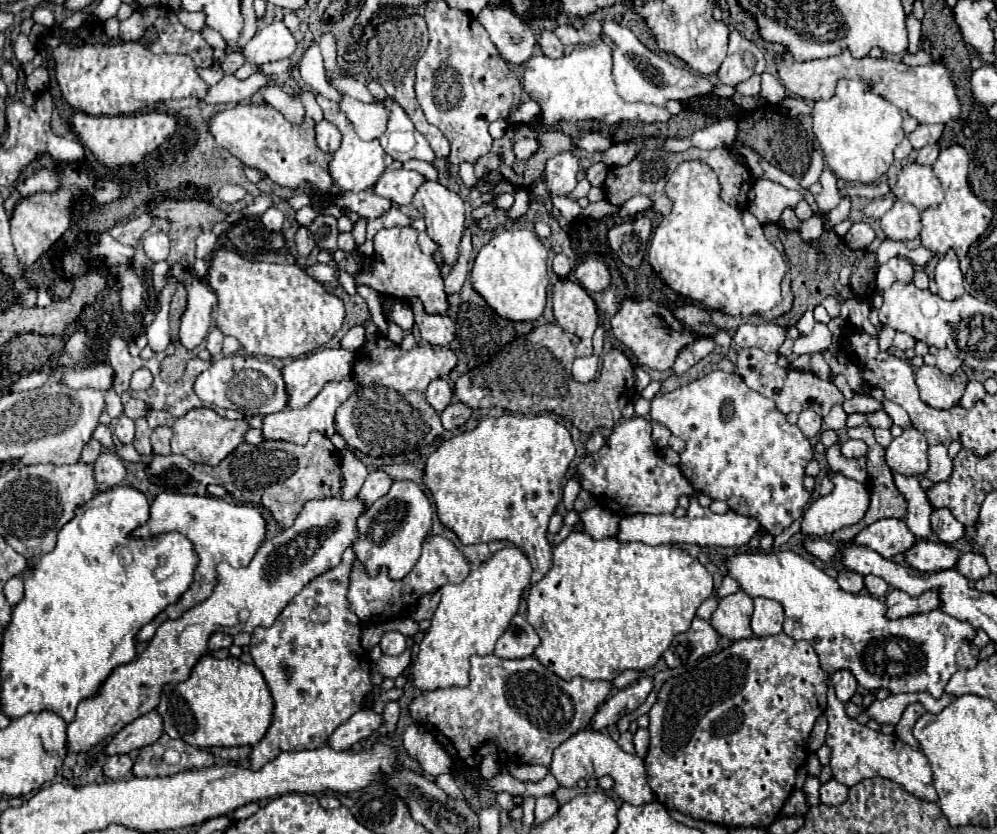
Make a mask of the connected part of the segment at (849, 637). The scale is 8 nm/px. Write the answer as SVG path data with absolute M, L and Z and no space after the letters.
M772 552L772 554L740 554L732 556L726 562L728 572L732 578L736 578L742 586L742 590L756 598L772 598L778 600L784 608L784 632L794 640L806 640L814 646L820 666L834 674L838 670L850 670L858 684L866 690L888 690L890 694L906 694L906 692L928 692L934 698L940 698L944 694L944 686L952 678L952 674L960 668L970 670L978 664L980 648L974 644L976 628L972 628L968 622L960 622L944 610L936 608L926 614L914 614L898 620L890 620L886 616L886 604L880 598L874 598L870 594L850 594L844 592L834 578L824 574L820 568L816 568L812 562L804 560L802 556L794 552Z

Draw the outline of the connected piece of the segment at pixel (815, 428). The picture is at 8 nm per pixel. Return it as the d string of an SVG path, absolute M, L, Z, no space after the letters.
M804 410L804 412L800 412L798 428L802 430L802 434L804 434L806 438L814 438L814 436L818 436L820 430L822 430L822 418L820 418L816 412L812 412L812 410Z

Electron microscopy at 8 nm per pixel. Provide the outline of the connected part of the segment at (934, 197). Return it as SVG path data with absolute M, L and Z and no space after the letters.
M918 162L902 166L898 180L892 186L892 194L902 202L914 204L918 210L938 206L944 200L944 190L932 168Z

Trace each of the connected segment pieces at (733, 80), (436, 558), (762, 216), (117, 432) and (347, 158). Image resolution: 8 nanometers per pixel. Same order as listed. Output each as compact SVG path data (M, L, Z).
M738 32L730 34L728 56L718 70L718 80L726 86L736 86L748 80L752 74L762 74L766 68L764 54L754 42L740 36Z
M430 534L422 542L422 554L416 566L408 572L402 580L390 580L388 568L380 568L378 576L370 576L366 572L366 566L360 560L354 560L352 564L352 576L350 576L350 588L348 588L348 602L350 610L360 618L360 622L382 622L394 616L408 614L414 610L416 602L430 594L432 590L442 588L444 584L460 584L470 574L470 562L468 558L448 540L442 536Z
M760 178L754 182L756 198L752 204L748 204L748 210L758 218L760 224L778 222L778 206L780 208L794 208L800 200L804 200L802 192L788 190L778 186L776 182L770 182L766 178Z
M120 416L118 424L114 428L114 436L122 444L132 444L132 440L134 440L134 420L130 420L128 416Z
M316 96L318 104L322 106L322 112L324 112L324 118L328 122L332 122L340 132L342 132L342 146L334 152L332 156L332 162L328 166L330 170L330 176L334 180L334 184L340 188L340 190L350 190L350 192L362 192L366 188L372 188L378 180L378 176L386 170L388 164L392 164L392 158L382 150L380 142L378 140L372 140L372 142L364 142L362 138L358 138L352 122L348 122L348 118L338 110L338 104L324 98L324 96Z

